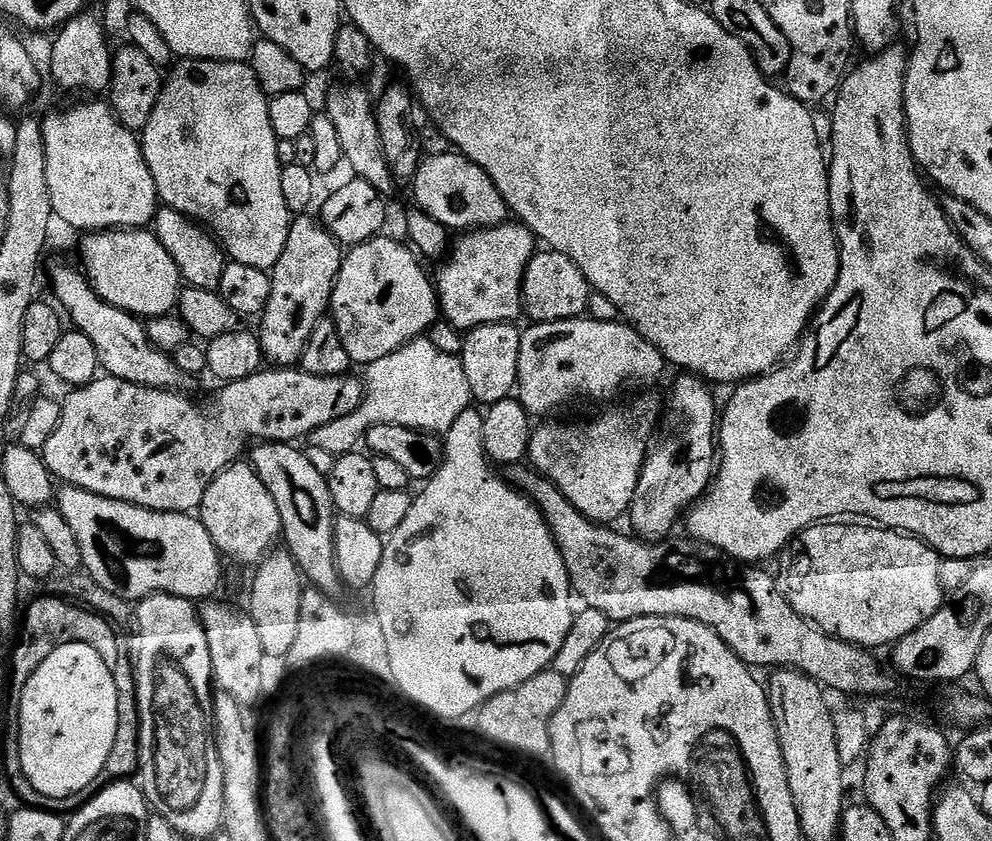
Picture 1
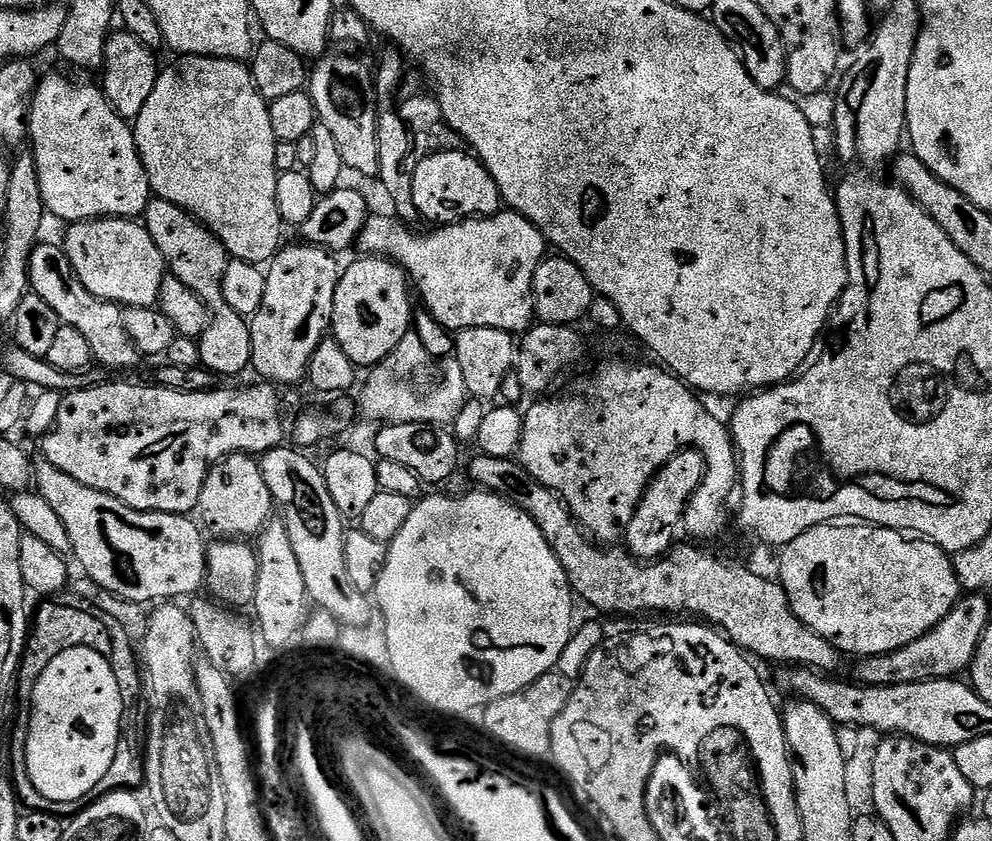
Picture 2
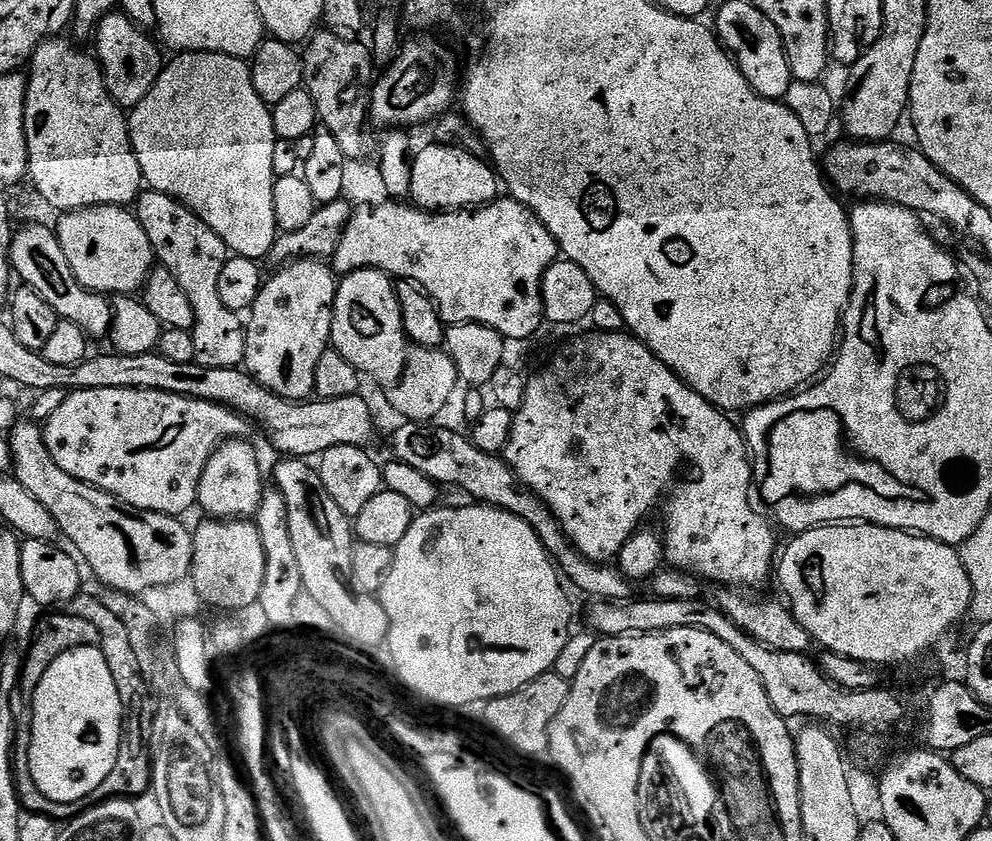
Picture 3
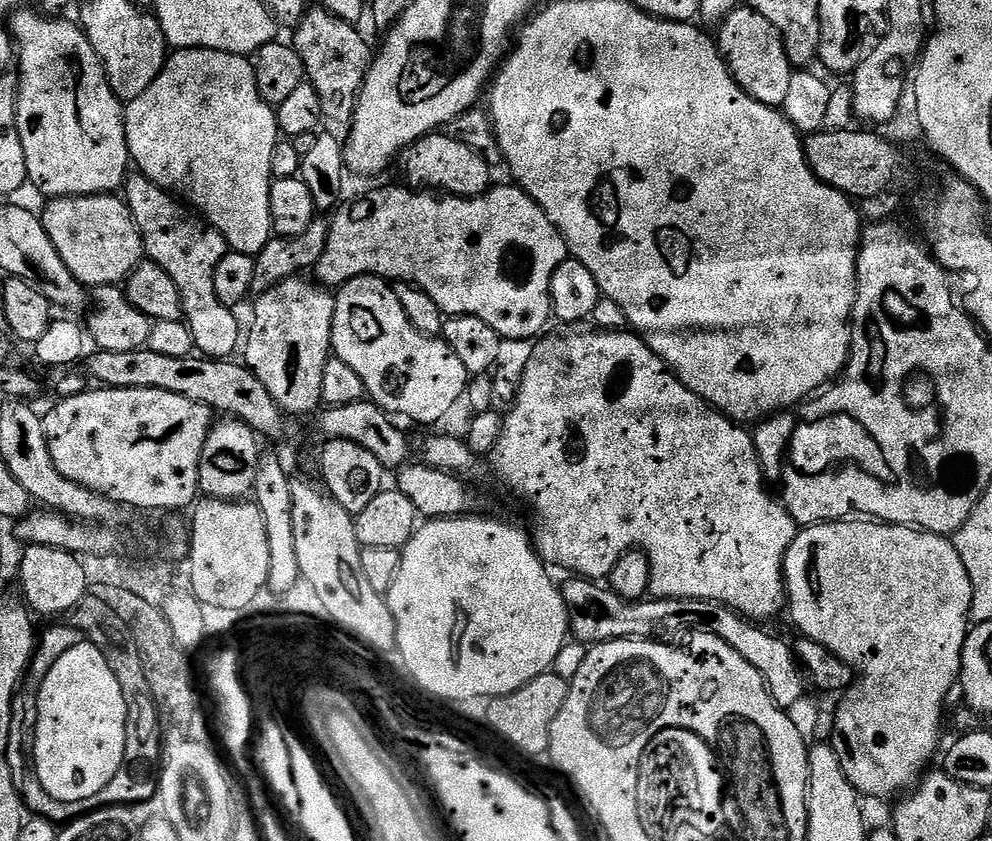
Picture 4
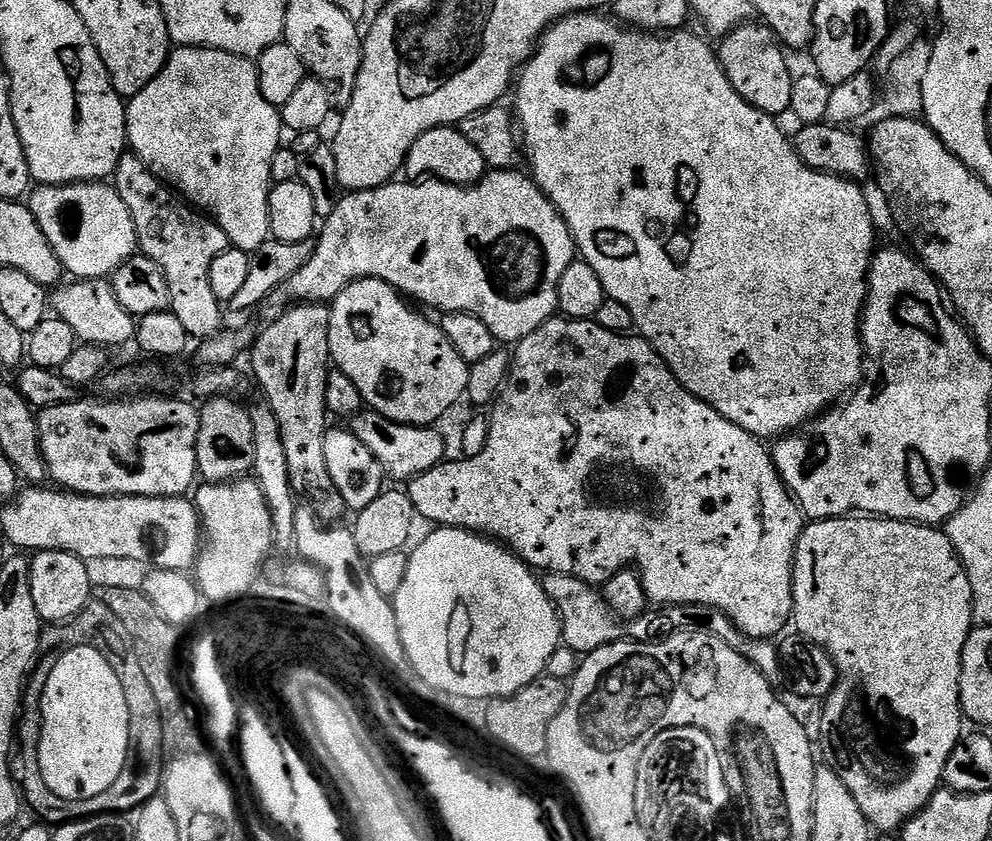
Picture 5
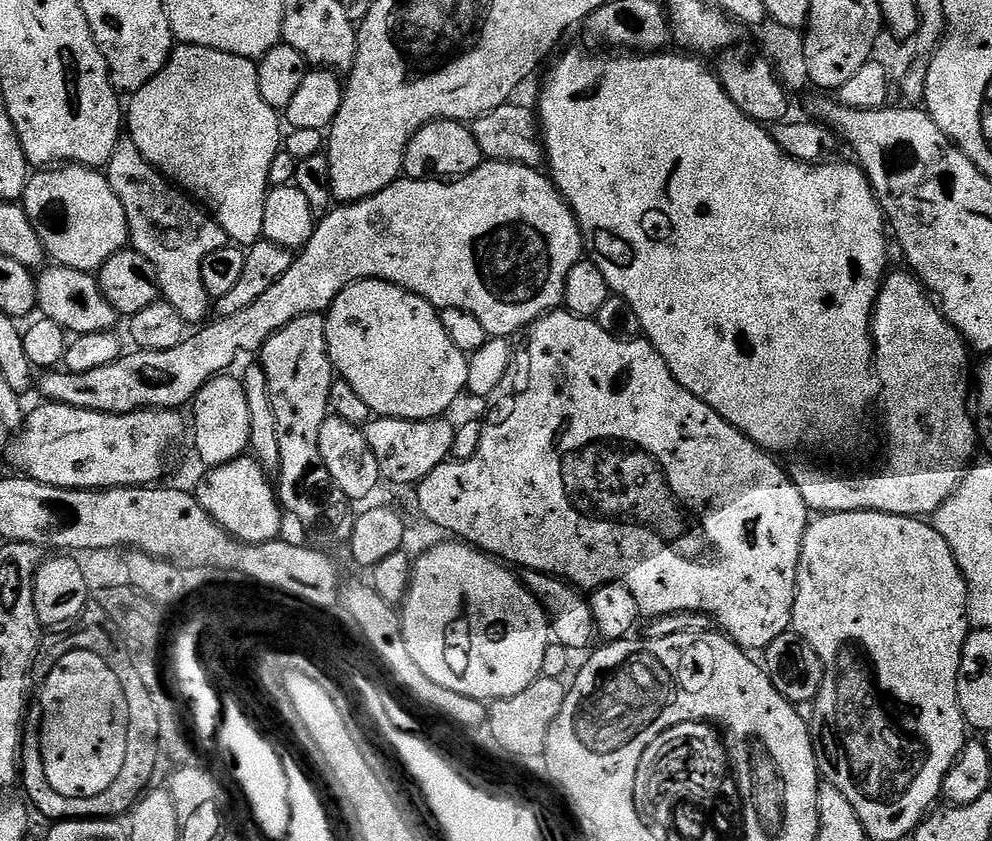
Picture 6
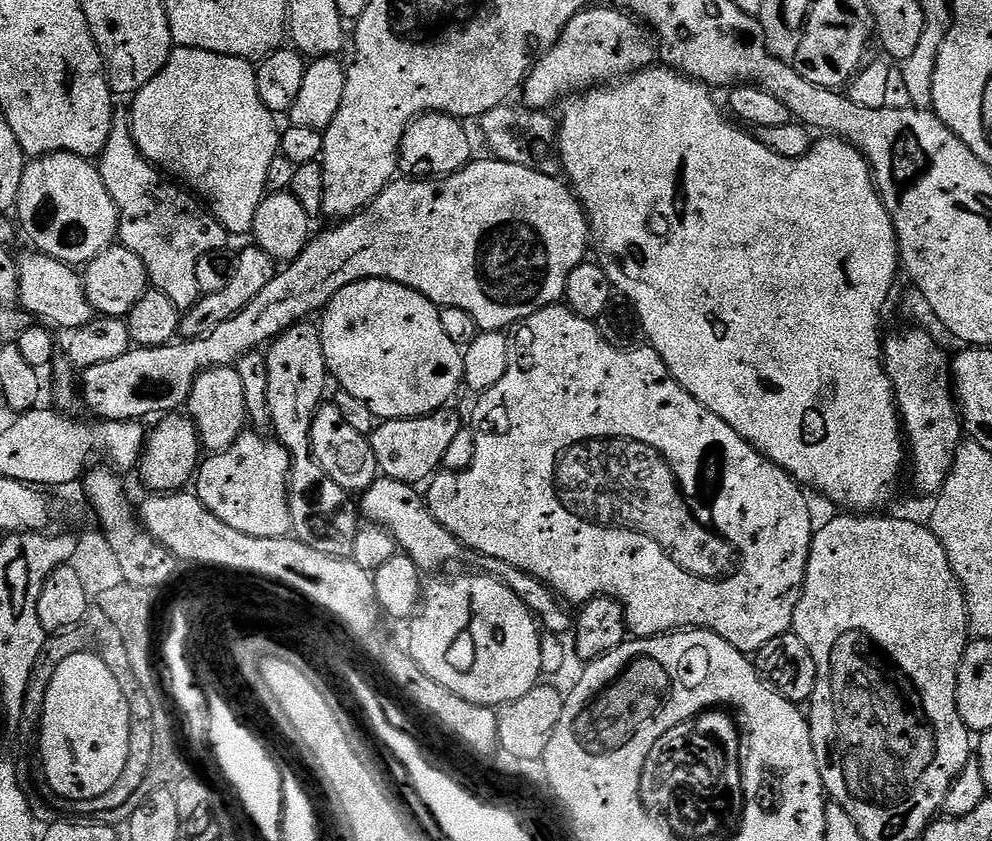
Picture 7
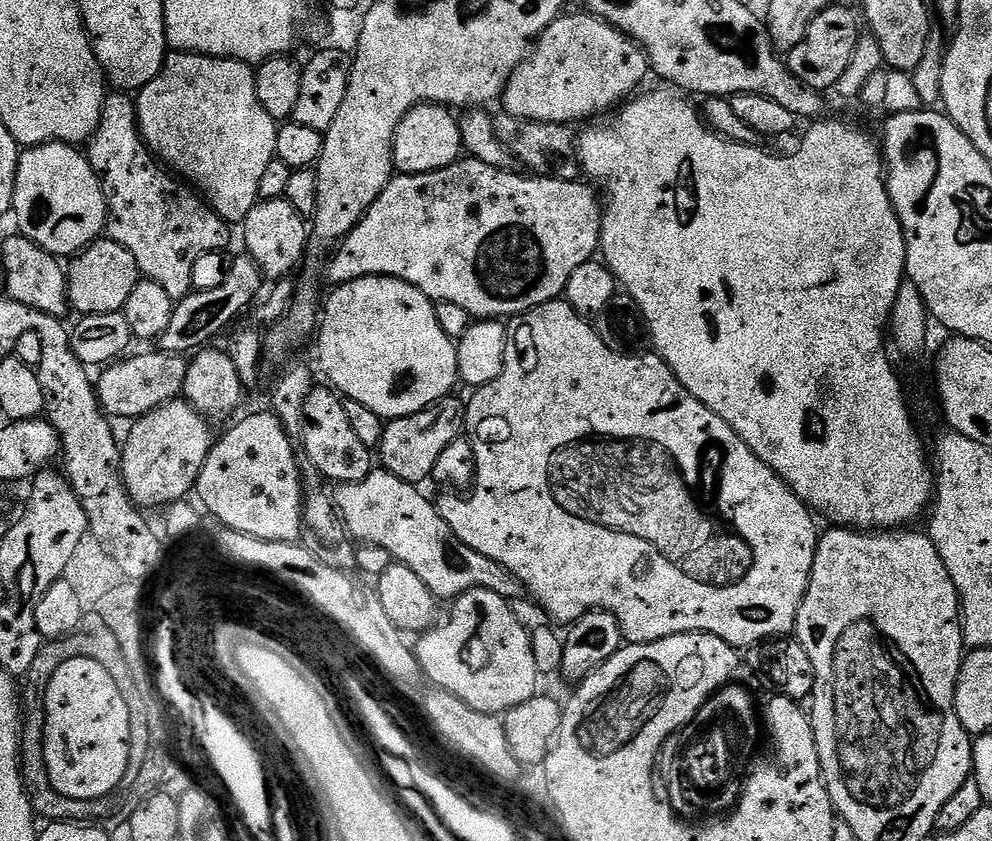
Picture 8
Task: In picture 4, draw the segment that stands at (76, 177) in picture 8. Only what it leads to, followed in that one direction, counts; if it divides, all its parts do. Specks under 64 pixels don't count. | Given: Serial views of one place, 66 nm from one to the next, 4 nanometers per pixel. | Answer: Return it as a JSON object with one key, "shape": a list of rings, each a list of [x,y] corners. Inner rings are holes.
{"shape":[[[119,195],[106,196],[58,196],[47,201],[42,211],[42,219],[46,234],[50,234],[50,242],[62,254],[62,262],[85,286],[99,286],[102,284],[119,285],[127,281],[128,275],[145,259],[144,243],[140,231],[136,228],[134,218],[130,214],[128,205]]]}

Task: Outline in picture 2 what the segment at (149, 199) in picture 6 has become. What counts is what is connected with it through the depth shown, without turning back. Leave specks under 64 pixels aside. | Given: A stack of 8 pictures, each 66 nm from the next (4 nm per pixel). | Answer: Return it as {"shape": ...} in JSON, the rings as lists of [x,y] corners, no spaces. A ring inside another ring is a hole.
{"shape":[[[153,198],[146,206],[142,223],[150,238],[154,238],[154,246],[162,250],[167,271],[186,282],[186,286],[190,286],[190,290],[194,290],[194,294],[198,294],[198,298],[202,298],[208,307],[210,319],[206,330],[198,338],[201,365],[213,377],[240,376],[244,371],[249,371],[252,363],[252,330],[249,321],[230,310],[230,306],[226,306],[226,298],[222,298],[222,274],[226,274],[230,257],[220,237],[204,227],[191,212],[159,198]]]}

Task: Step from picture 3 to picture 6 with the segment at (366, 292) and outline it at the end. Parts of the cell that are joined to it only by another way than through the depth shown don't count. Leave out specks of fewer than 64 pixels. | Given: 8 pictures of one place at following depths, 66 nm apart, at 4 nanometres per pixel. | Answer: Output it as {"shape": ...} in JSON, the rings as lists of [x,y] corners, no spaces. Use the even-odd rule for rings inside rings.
{"shape":[[[359,280],[357,284],[351,284],[338,294],[338,298],[328,309],[324,329],[328,343],[328,356],[332,359],[335,375],[339,379],[350,382],[350,386],[354,386],[354,391],[362,397],[362,402],[366,402],[366,406],[370,406],[370,410],[377,417],[389,416],[395,420],[434,420],[443,417],[444,411],[460,395],[465,395],[468,386],[468,356],[462,350],[458,350],[458,346],[454,346],[454,342],[450,342],[450,334],[446,334],[446,330],[442,326],[440,312],[437,308],[428,300],[423,300],[420,296],[413,296],[405,288],[399,288],[396,284],[387,284],[385,280]]]}

